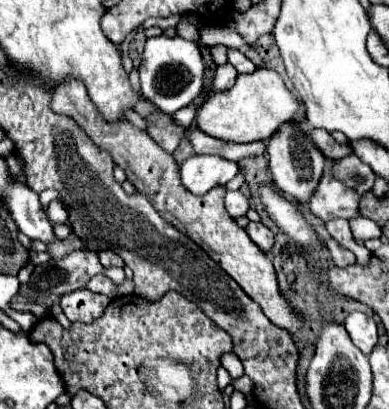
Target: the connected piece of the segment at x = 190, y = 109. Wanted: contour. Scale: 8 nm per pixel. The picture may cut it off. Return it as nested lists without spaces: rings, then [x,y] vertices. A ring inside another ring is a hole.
[[[204,87],[202,88],[201,95],[202,96],[198,97],[189,106],[178,110],[172,115],[172,119],[174,122],[176,122],[176,124],[182,126],[183,128],[188,128],[192,124],[196,115],[197,108],[204,101]]]

